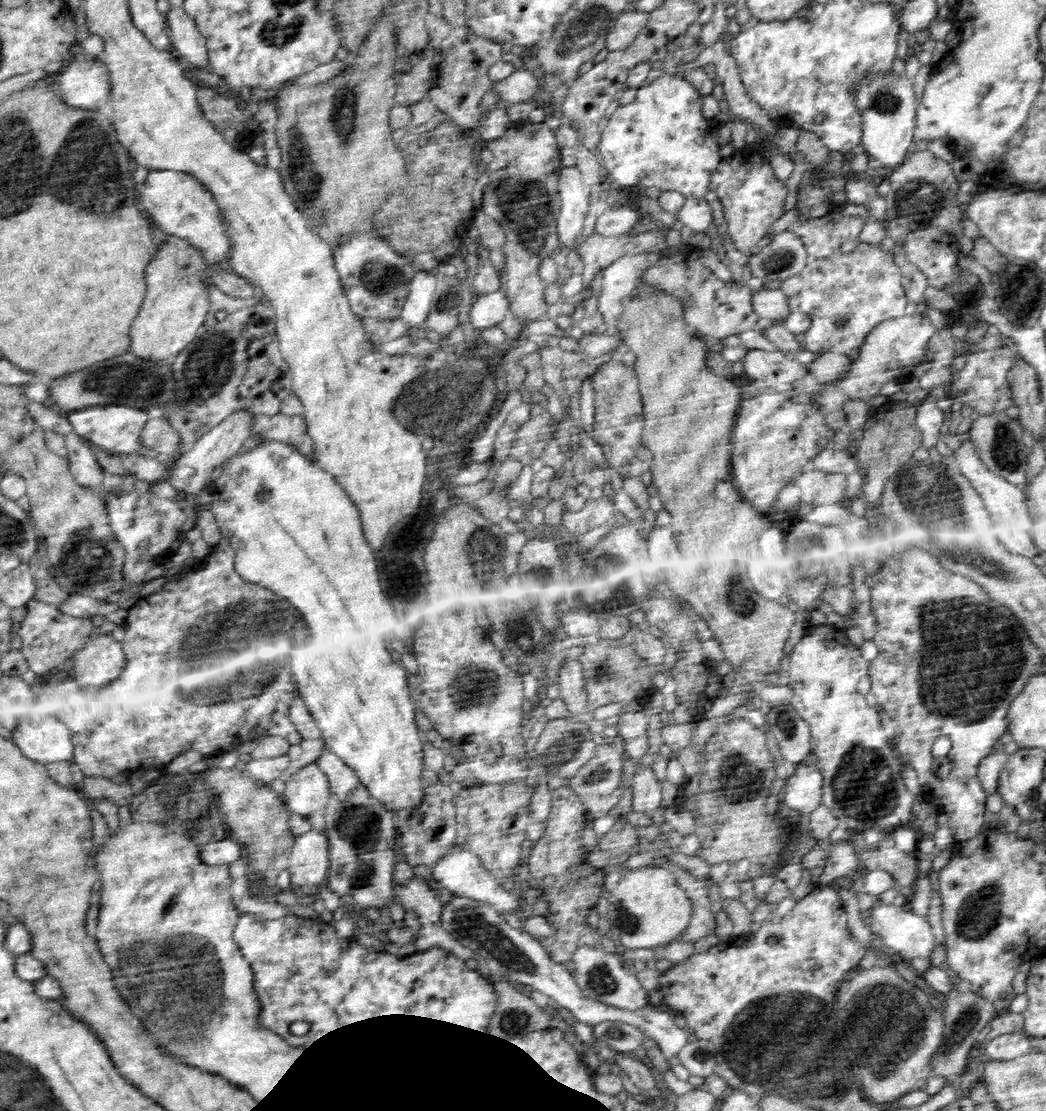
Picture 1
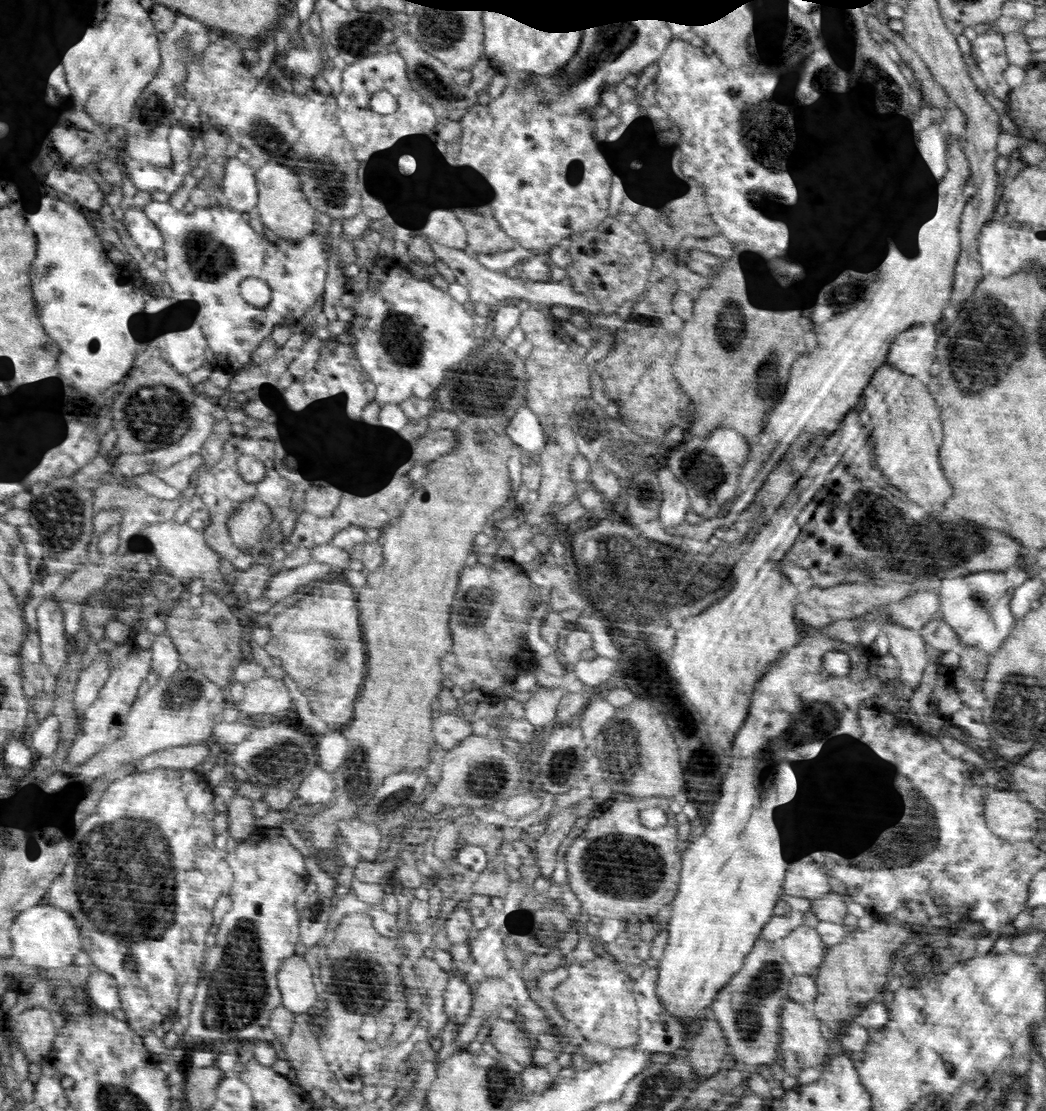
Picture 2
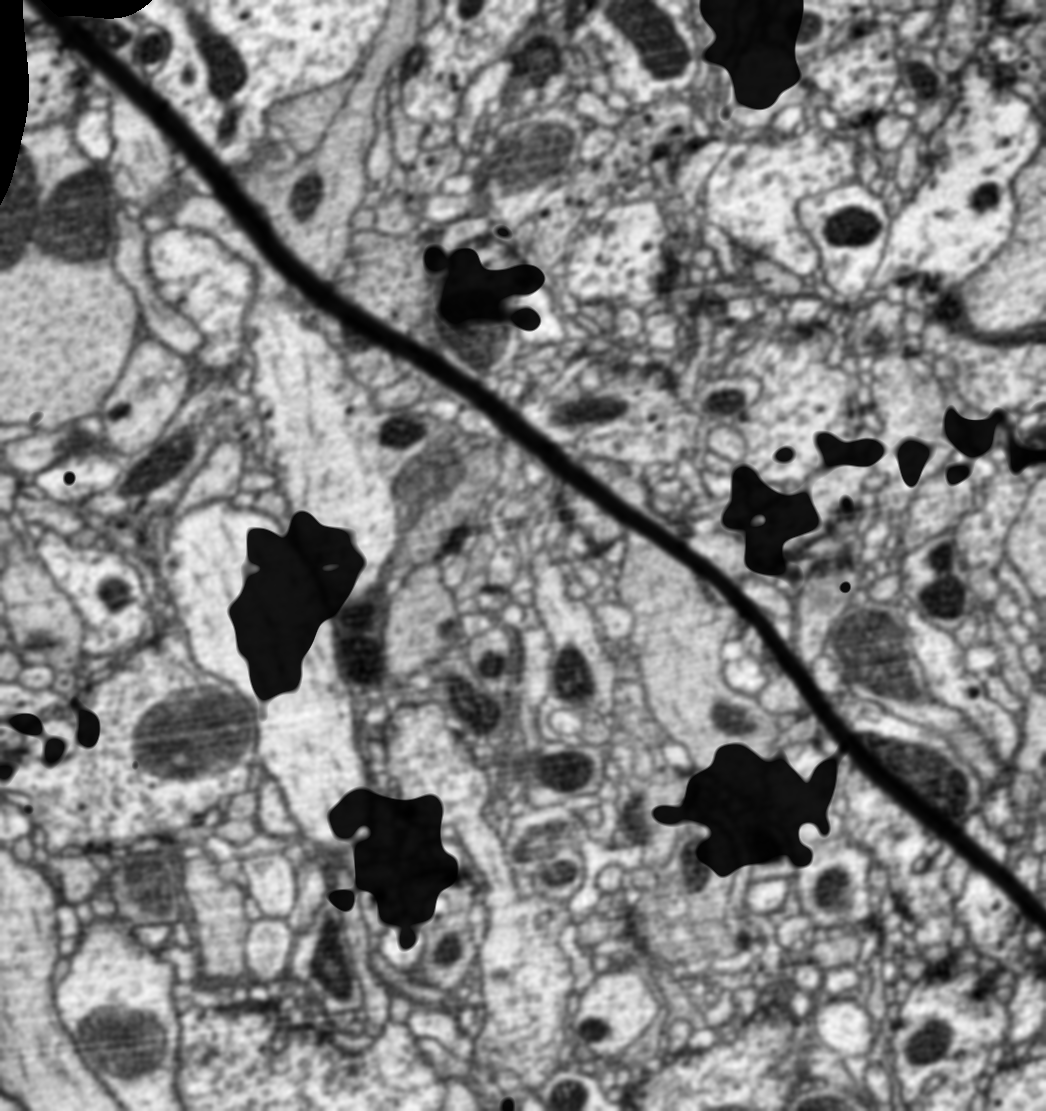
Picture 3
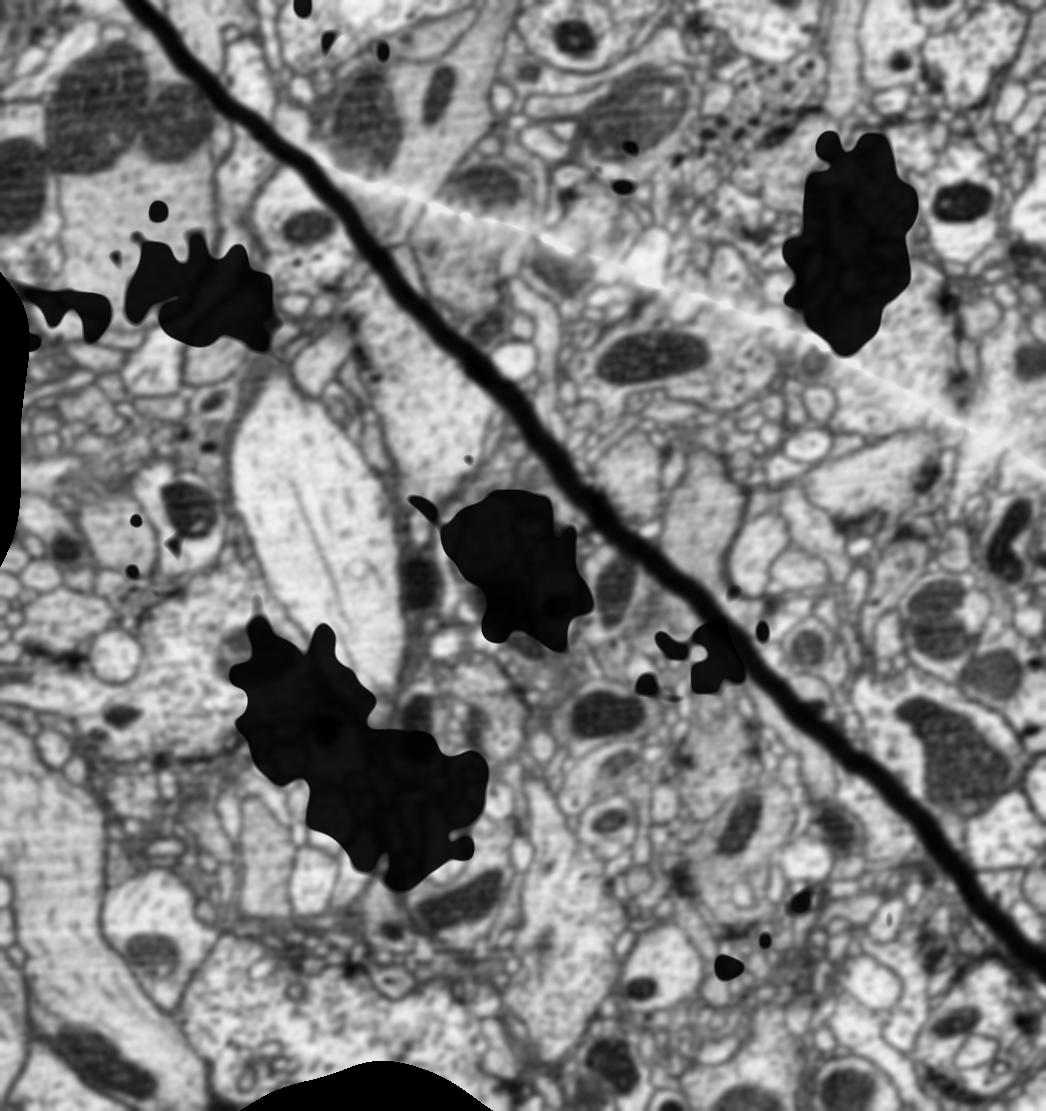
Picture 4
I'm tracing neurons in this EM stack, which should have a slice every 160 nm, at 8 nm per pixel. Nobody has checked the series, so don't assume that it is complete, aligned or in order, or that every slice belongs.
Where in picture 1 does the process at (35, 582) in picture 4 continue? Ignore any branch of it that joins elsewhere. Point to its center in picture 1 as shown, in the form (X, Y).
(15, 588)

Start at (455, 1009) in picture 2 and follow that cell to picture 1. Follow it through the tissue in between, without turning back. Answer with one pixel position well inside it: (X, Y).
(645, 791)

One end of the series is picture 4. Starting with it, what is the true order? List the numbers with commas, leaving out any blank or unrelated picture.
4, 3, 1, 2

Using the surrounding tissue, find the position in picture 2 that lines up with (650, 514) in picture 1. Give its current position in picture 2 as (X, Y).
(451, 708)

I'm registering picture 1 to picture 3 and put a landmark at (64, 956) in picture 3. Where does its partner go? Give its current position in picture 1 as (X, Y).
(111, 883)

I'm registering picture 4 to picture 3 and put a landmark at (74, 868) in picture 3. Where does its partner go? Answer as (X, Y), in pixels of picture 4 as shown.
(123, 781)

